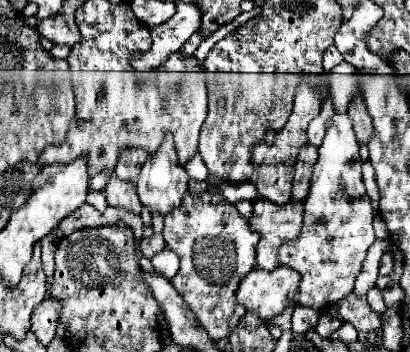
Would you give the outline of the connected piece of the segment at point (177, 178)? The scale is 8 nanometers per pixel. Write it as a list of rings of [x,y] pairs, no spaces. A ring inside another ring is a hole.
[[[167,133],[159,151],[149,155],[147,161],[143,163],[143,169],[141,169],[139,179],[137,179],[139,199],[147,209],[159,211],[161,215],[167,215],[169,211],[173,211],[181,205],[181,199],[187,193],[187,181],[189,181],[189,177],[187,177],[185,169],[177,163],[177,151],[175,151],[175,145],[173,145],[173,135]]]

